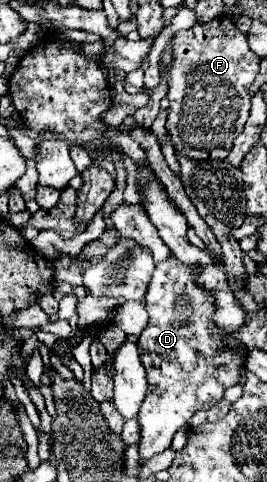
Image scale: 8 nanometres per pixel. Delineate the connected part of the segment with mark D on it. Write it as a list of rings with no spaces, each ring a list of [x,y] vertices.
[[[170,258],[156,266],[152,282],[148,284],[146,292],[146,310],[150,314],[148,326],[140,334],[138,350],[140,358],[144,362],[144,368],[148,372],[148,394],[146,400],[140,406],[138,414],[138,426],[140,426],[140,464],[150,460],[154,454],[164,452],[170,448],[174,434],[186,426],[186,422],[194,416],[198,410],[208,410],[214,404],[218,404],[224,396],[224,392],[234,386],[244,372],[244,350],[224,350],[224,344],[220,342],[220,336],[224,330],[212,326],[212,298],[192,282],[192,270],[188,266],[180,266],[176,258]]]

